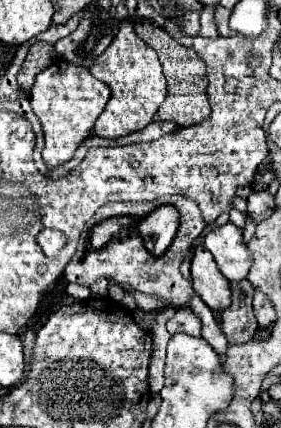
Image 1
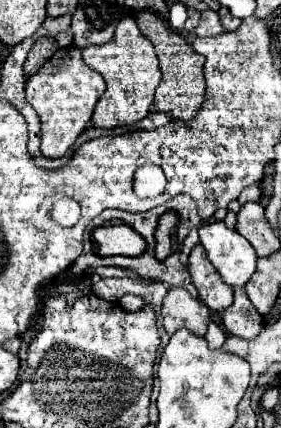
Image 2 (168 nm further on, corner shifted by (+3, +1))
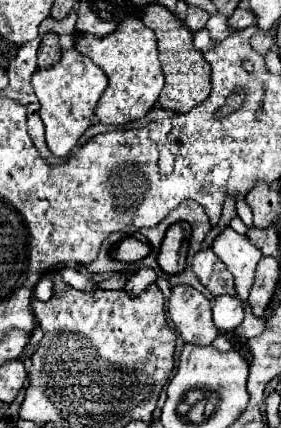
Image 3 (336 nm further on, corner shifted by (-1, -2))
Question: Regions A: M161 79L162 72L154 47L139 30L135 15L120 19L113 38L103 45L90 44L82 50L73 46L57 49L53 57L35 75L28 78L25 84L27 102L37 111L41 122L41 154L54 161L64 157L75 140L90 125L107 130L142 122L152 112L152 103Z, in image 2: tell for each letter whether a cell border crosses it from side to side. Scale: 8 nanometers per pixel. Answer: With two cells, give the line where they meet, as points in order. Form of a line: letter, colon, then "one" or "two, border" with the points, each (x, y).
A: two, border (82, 50), (82, 60), (105, 83), (105, 90), (92, 110), (91, 124)

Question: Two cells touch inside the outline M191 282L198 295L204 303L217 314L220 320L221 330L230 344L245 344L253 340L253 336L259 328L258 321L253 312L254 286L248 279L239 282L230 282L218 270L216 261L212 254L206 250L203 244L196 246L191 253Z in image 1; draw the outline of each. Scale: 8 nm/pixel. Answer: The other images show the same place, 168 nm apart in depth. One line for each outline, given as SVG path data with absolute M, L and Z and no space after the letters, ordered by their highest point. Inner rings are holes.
M200 244L190 257L191 282L195 295L198 295L215 314L226 310L231 304L230 281L218 270L212 254Z
M248 279L230 282L231 304L217 314L221 330L230 344L245 344L253 340L259 328L253 312L254 286Z

